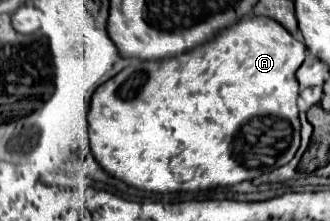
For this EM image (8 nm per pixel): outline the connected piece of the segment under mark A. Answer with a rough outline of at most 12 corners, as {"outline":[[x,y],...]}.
{"outline":[[241,18],[91,100],[99,166],[149,192],[299,148],[305,44]]}

